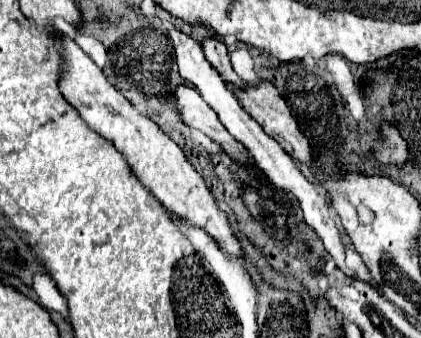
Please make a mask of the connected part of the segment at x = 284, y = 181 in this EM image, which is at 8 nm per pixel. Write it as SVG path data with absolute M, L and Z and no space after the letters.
M170 29L170 31L168 31L168 37L170 37L172 43L174 43L174 55L176 55L178 73L198 89L198 93L204 97L204 101L216 111L220 123L228 129L228 133L230 133L234 139L238 139L238 141L250 151L250 155L256 159L258 167L270 177L270 181L272 181L276 187L282 187L282 189L286 189L286 191L292 193L292 197L296 199L298 207L302 209L304 221L318 233L318 237L322 239L326 251L332 255L336 267L340 267L346 275L354 277L354 273L344 267L344 243L342 243L342 239L340 239L340 233L338 233L338 229L336 229L332 217L330 217L330 211L328 211L328 207L326 207L326 199L322 199L320 193L316 191L316 187L296 169L292 157L290 157L272 137L268 137L268 135L264 133L264 129L242 109L242 105L238 103L238 99L234 97L234 93L232 93L232 91L226 87L226 83L220 79L218 71L206 61L200 43L194 41L190 35L182 33L180 29Z

